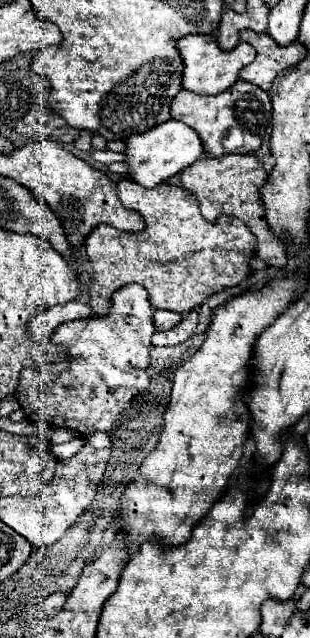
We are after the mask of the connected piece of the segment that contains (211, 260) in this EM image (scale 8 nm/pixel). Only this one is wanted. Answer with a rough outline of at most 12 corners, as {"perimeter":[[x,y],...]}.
{"perimeter":[[123,176],[141,232],[99,224],[85,238],[89,306],[147,288],[185,314],[249,274],[257,242],[195,196]]}

